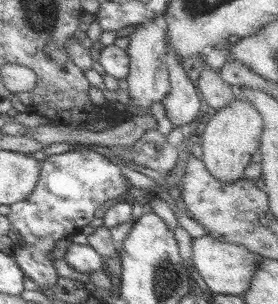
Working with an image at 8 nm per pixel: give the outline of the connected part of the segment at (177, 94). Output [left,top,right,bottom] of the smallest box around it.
[161,59,202,127]

